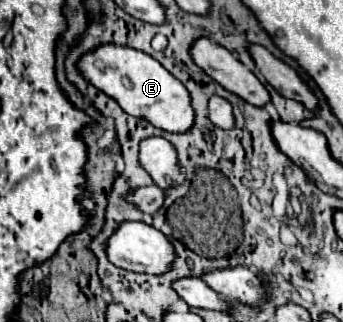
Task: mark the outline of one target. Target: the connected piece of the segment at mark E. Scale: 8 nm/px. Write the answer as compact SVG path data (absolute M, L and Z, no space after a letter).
M112 42L100 44L94 50L82 54L76 62L76 68L92 86L114 98L126 114L144 118L160 130L186 132L194 122L190 96L184 84L146 52L134 50L130 46L118 46Z

